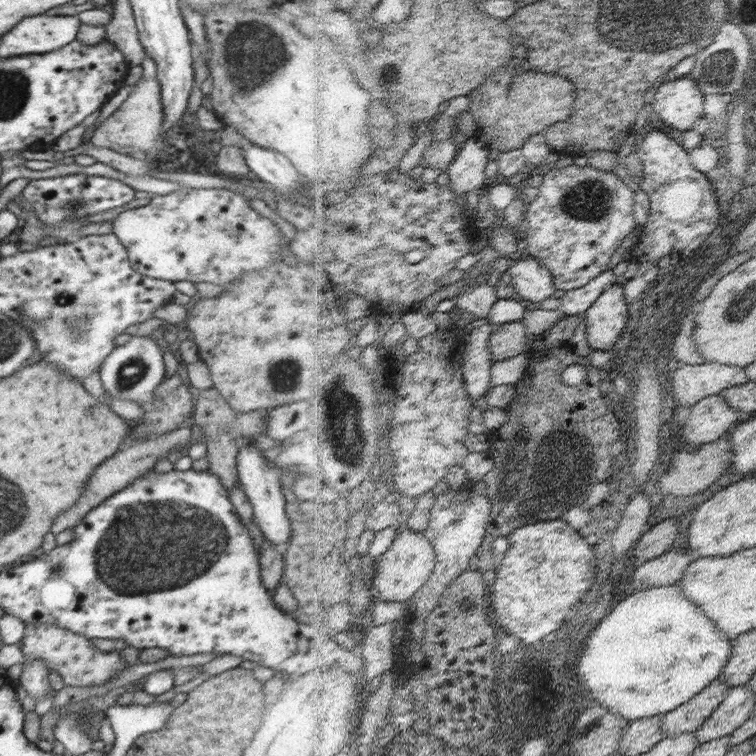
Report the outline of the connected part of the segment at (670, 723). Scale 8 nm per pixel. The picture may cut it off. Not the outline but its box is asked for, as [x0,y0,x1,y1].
[665,678,731,737]

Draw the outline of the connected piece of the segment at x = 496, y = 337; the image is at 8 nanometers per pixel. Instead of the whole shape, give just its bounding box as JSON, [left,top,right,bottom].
[491,320,530,362]

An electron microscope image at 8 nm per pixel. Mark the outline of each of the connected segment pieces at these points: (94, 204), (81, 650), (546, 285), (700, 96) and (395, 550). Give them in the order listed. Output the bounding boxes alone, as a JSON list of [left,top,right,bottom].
[[23,174,136,244],[20,624,130,687],[509,254,556,302],[654,77,707,132],[372,523,437,602]]

